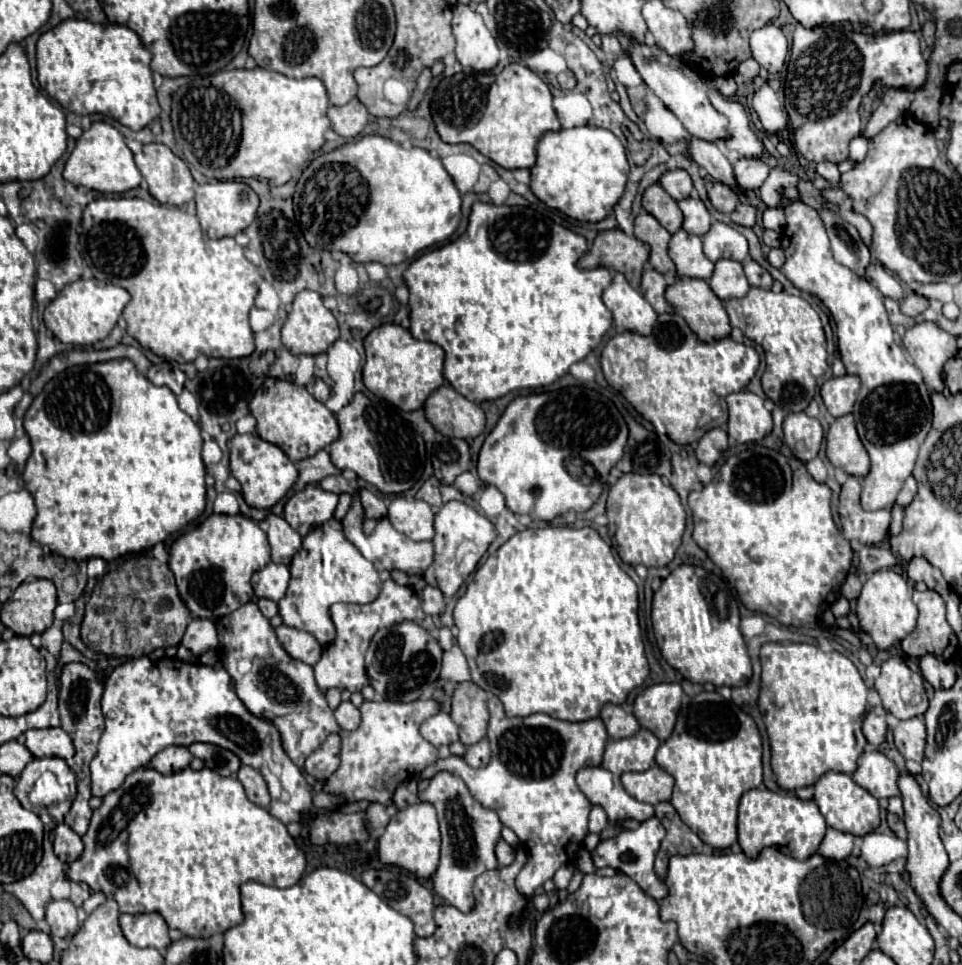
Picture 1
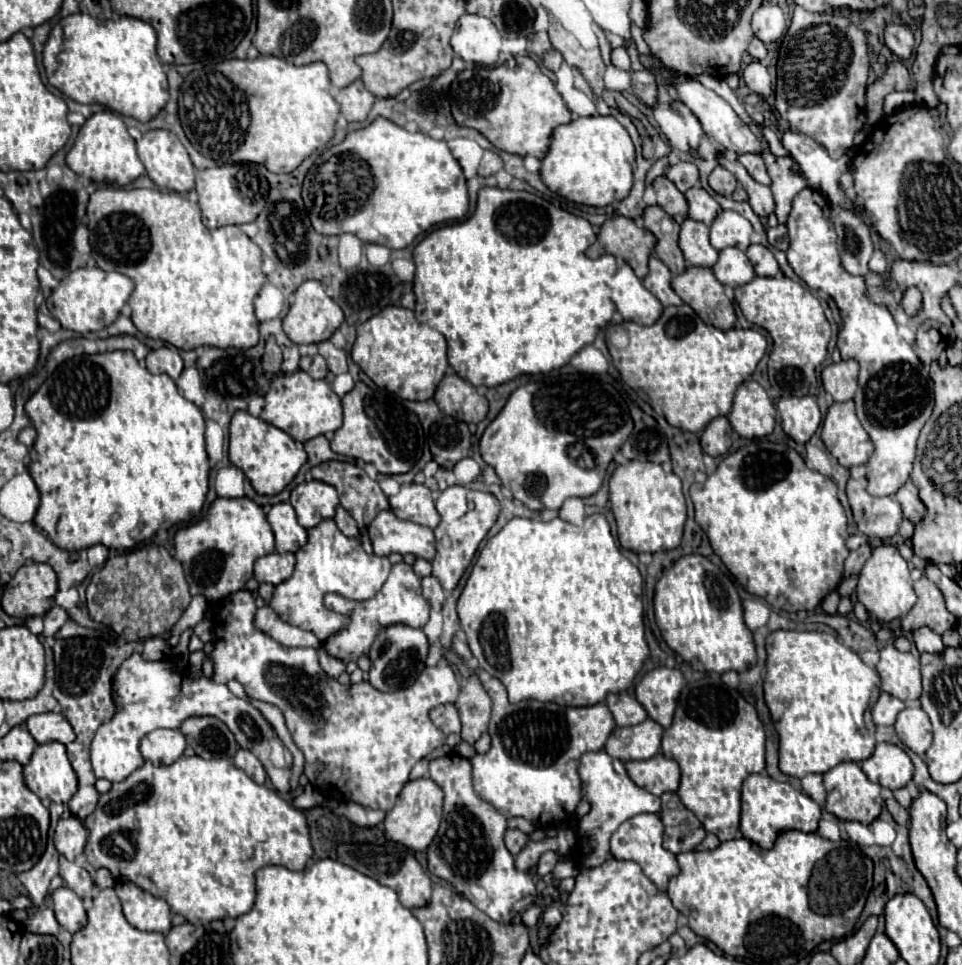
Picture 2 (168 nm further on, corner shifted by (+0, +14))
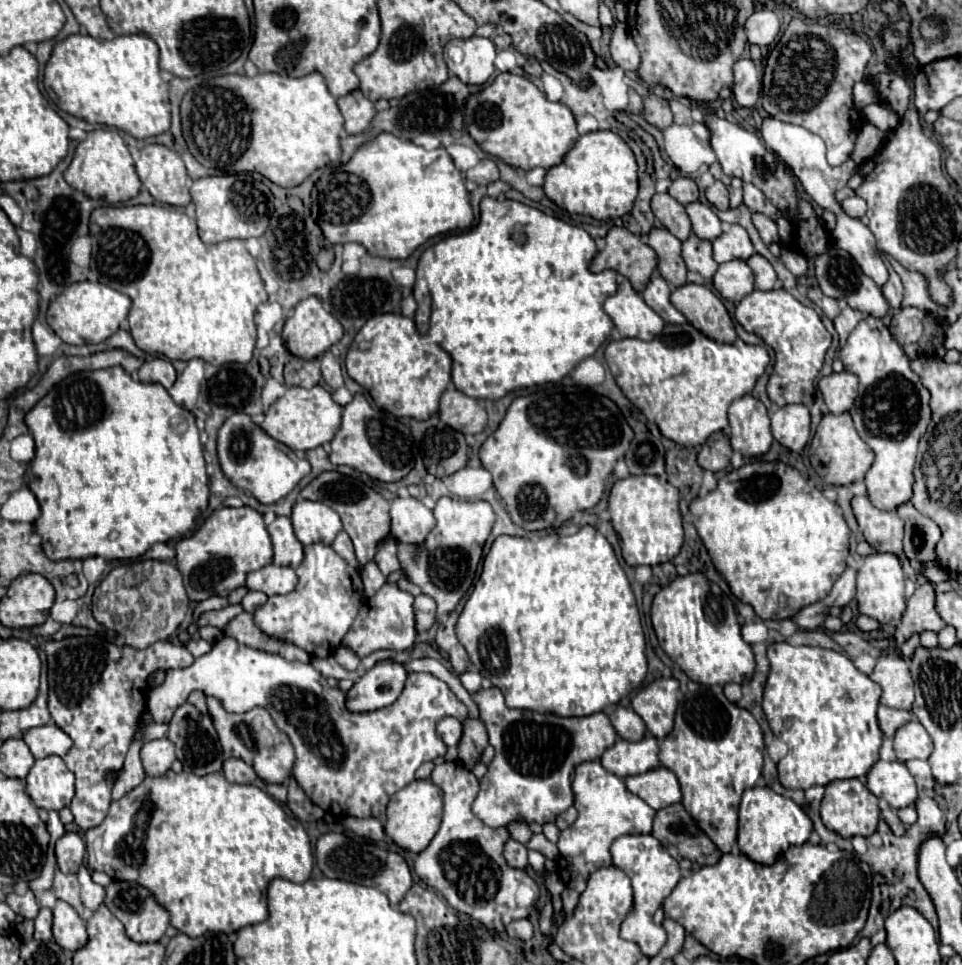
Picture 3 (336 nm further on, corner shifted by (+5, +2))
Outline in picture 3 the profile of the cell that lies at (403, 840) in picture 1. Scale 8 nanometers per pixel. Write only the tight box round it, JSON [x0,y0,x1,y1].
[384,779,442,853]

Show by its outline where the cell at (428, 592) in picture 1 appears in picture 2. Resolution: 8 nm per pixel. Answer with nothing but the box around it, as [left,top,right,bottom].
[421,575,445,611]

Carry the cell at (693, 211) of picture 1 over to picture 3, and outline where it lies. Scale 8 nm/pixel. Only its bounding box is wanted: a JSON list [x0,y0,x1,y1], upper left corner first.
[686,201,722,241]

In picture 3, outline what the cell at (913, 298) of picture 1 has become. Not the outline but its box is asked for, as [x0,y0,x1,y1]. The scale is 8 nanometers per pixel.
[890,307,924,345]

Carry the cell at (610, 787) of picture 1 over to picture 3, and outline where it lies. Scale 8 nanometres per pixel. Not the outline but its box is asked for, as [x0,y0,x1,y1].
[558,761,656,893]

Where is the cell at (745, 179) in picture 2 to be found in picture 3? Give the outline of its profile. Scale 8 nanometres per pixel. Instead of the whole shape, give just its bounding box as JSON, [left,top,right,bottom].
[752,213,780,245]

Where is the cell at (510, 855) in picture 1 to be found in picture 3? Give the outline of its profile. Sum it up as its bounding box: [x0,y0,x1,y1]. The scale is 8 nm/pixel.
[504,839,528,869]

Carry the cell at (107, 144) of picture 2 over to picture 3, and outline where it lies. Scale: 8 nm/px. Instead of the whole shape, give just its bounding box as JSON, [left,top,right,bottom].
[64,129,140,203]

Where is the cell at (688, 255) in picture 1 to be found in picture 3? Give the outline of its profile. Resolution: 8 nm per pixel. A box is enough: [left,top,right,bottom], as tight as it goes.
[682,235,718,279]

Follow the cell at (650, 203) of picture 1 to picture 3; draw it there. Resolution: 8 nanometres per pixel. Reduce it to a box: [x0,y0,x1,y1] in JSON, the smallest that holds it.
[652,193,692,241]

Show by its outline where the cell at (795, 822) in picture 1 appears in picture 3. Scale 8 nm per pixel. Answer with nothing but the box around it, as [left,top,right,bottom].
[738,787,812,865]

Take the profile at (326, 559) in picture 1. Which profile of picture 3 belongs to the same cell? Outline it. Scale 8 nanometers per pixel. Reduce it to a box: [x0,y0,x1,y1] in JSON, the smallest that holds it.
[254,543,364,657]

